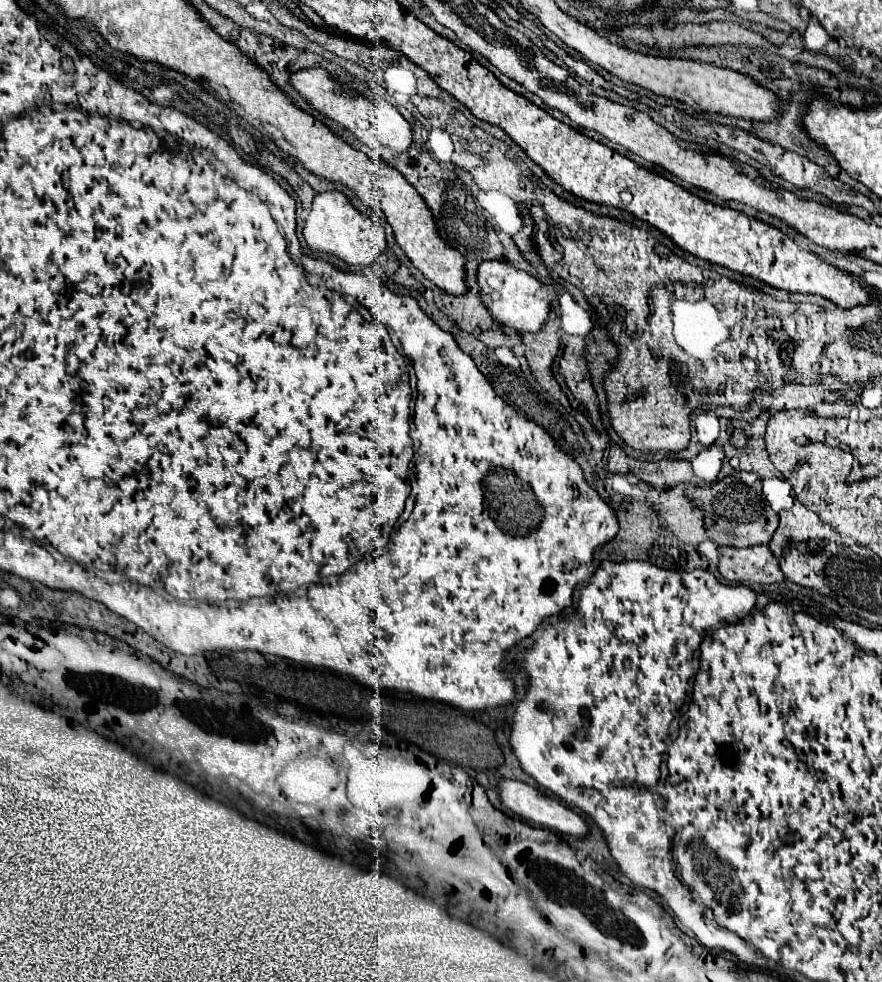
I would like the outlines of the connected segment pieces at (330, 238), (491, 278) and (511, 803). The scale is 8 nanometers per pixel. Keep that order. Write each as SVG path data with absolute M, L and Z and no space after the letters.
M324 191L316 193L310 215L306 219L304 231L302 231L306 243L310 245L312 251L316 253L328 253L334 255L348 265L360 265L368 267L374 263L374 259L386 251L386 235L382 227L372 223L366 215L362 215L340 191Z
M484 261L478 269L478 283L482 287L484 305L502 325L508 325L518 333L536 333L546 325L552 301L556 299L554 285L540 283L530 273L516 269L506 261Z
M502 779L500 781L500 799L502 799L502 805L504 807L508 807L512 813L516 813L524 821L542 825L546 829L562 831L566 835L574 835L574 837L580 837L580 839L584 839L588 835L588 825L586 825L586 821L584 821L582 815L578 815L576 811L572 811L566 803L556 801L556 799L544 795L542 791L538 791L532 785L526 785L526 783L520 783L520 781Z

